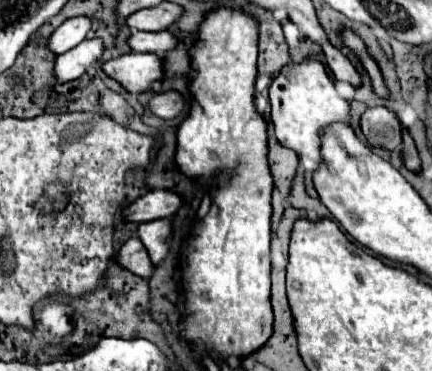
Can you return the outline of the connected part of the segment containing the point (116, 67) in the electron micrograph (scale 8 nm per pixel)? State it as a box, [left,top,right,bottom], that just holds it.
[101,53,163,93]

